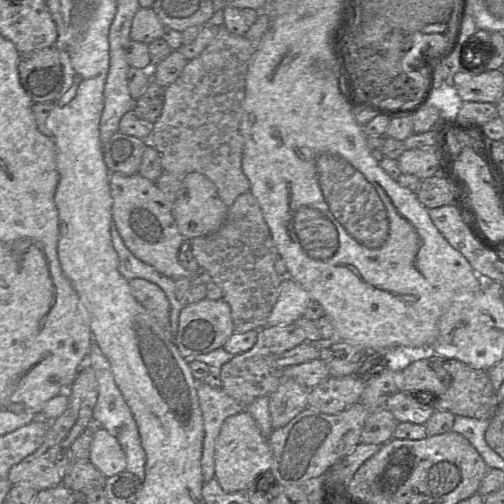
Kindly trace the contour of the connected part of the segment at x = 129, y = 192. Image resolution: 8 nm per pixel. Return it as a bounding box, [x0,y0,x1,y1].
[109,174,192,281]

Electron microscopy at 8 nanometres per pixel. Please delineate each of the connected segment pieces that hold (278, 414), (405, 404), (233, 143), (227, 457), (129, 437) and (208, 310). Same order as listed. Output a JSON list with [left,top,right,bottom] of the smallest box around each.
[[268,371,310,430],[385,392,434,425],[148,27,256,208],[215,410,272,493],[85,340,146,481],[174,298,233,363]]

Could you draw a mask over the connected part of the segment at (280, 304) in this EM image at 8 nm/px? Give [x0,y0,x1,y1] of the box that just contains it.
[267,278,311,327]

